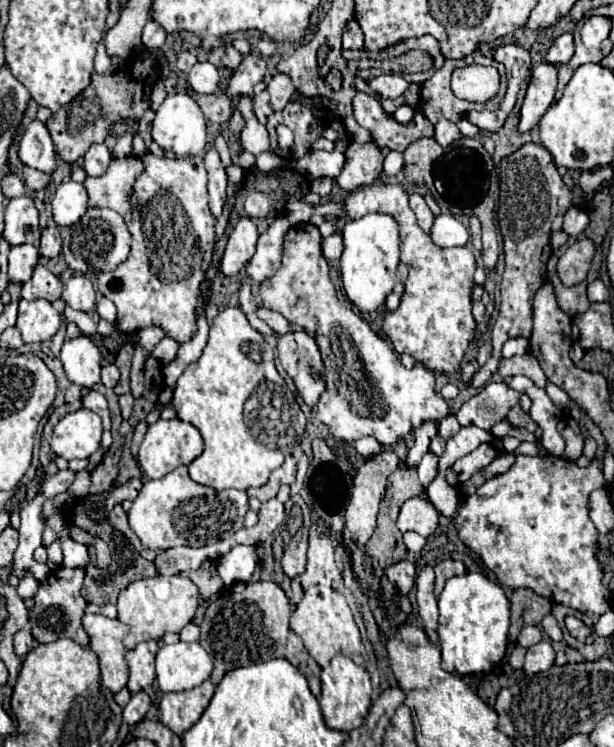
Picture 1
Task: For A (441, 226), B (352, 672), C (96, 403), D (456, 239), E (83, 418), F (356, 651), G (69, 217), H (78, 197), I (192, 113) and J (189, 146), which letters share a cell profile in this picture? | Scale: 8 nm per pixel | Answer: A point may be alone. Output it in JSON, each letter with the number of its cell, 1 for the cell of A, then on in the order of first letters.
{"A":1,"B":2,"C":3,"D":1,"E":4,"F":5,"G":6,"H":6,"I":7,"J":7}

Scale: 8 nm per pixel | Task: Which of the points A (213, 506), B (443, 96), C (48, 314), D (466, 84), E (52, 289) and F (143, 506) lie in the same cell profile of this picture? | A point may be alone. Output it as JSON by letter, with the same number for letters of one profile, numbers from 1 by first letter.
{"A":1,"B":2,"C":3,"D":4,"E":5,"F":1}

